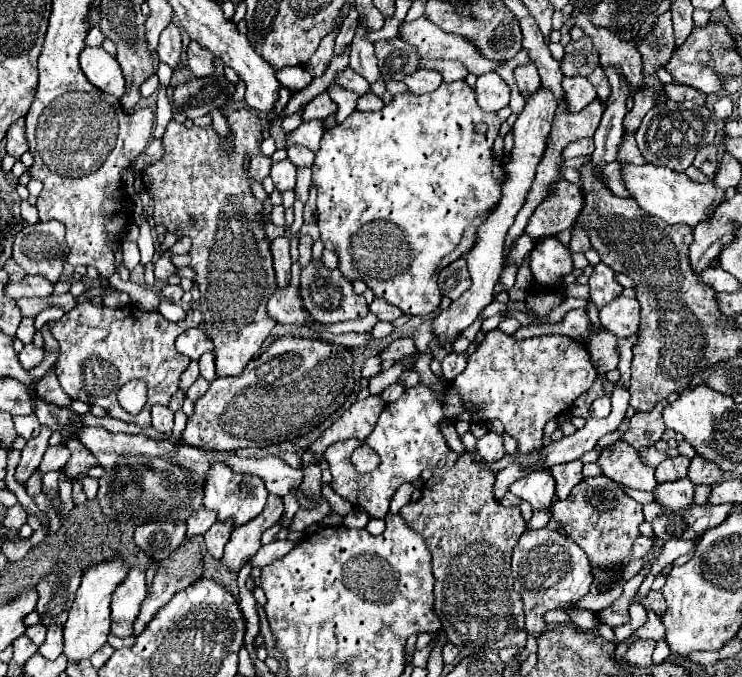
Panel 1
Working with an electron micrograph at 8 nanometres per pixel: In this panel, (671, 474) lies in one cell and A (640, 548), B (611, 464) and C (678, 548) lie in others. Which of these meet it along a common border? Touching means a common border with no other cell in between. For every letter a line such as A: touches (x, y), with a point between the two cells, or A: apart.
A: apart
B: touches (655, 476)
C: apart

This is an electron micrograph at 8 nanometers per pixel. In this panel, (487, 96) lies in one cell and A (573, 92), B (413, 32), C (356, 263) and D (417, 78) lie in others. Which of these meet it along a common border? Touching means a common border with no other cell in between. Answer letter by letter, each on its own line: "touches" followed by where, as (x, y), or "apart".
A: apart
B: touches (487, 72)
C: touches (478, 104)
D: apart

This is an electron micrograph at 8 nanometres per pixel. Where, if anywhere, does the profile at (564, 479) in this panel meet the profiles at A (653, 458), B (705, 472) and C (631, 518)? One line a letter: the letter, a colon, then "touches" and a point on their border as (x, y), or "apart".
A: apart
B: apart
C: touches (570, 491)

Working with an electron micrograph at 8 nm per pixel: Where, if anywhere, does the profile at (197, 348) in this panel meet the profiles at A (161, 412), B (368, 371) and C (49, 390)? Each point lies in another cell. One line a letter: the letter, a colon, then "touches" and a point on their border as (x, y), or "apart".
A: apart
B: apart
C: apart

